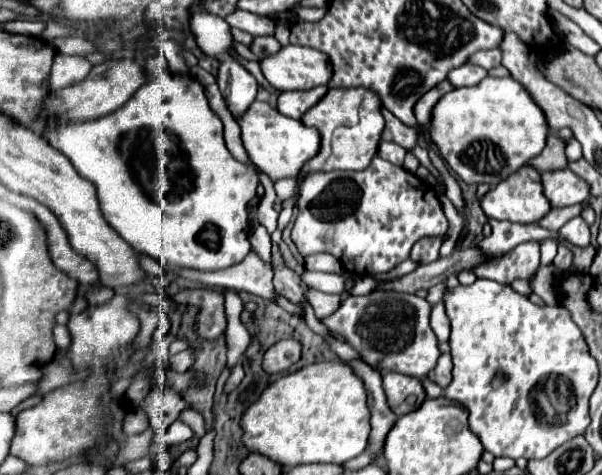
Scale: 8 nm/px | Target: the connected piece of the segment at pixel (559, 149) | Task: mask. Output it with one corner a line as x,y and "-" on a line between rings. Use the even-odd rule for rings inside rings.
551,133
547,137
547,149
543,149
543,153
539,157
535,157
535,161
529,161
529,165
533,165
537,171
557,171
567,167
567,157
565,157
565,141
559,139
557,133

